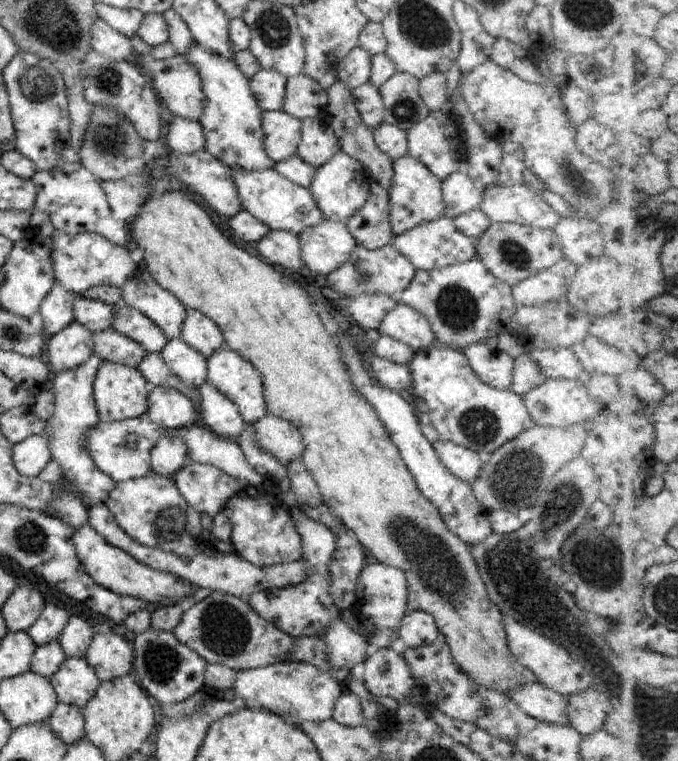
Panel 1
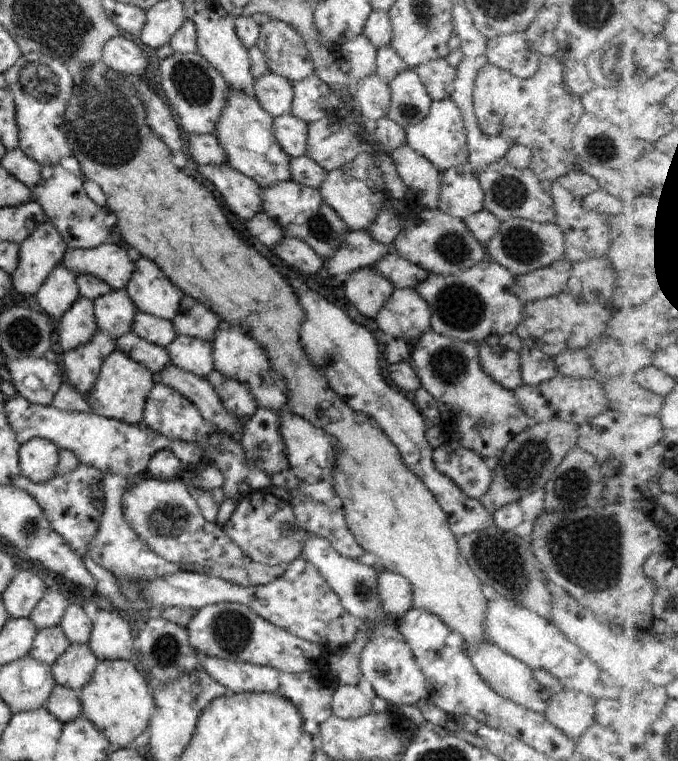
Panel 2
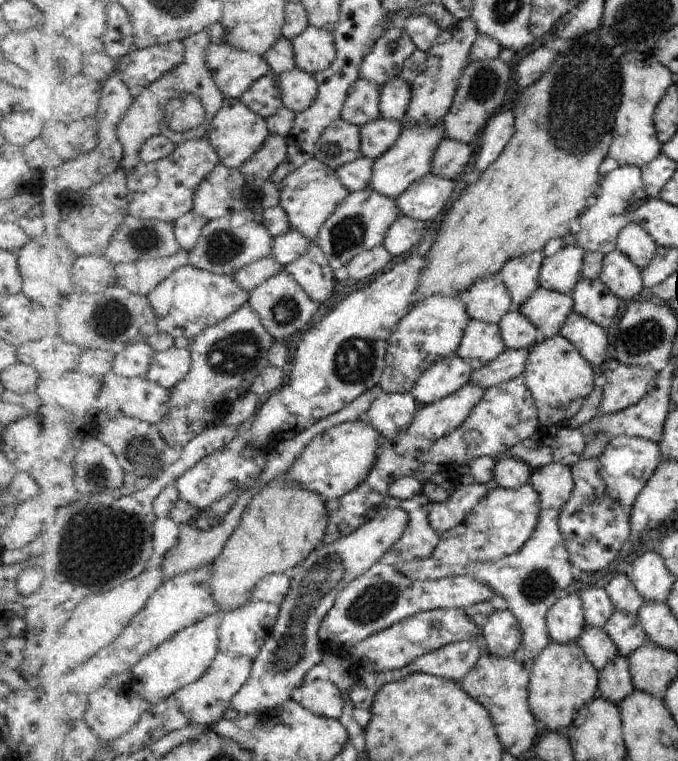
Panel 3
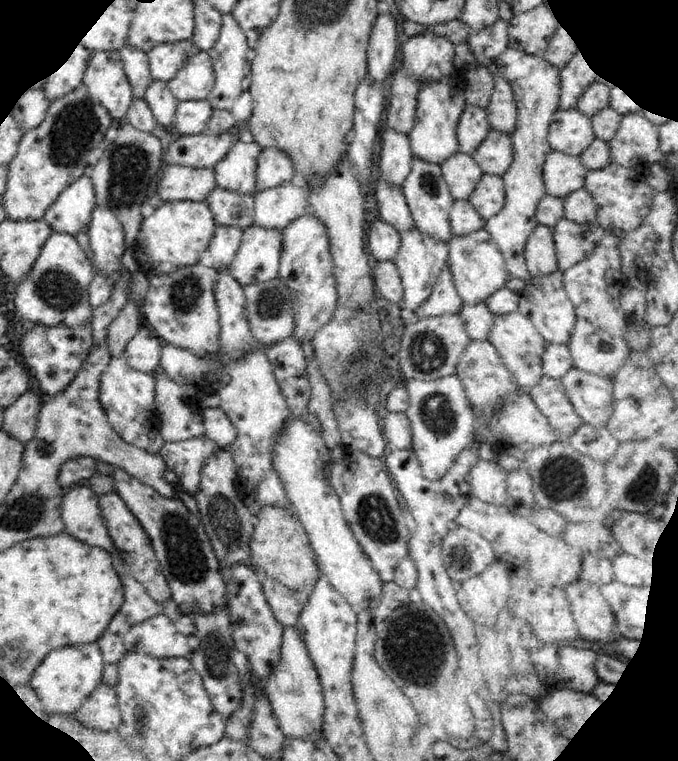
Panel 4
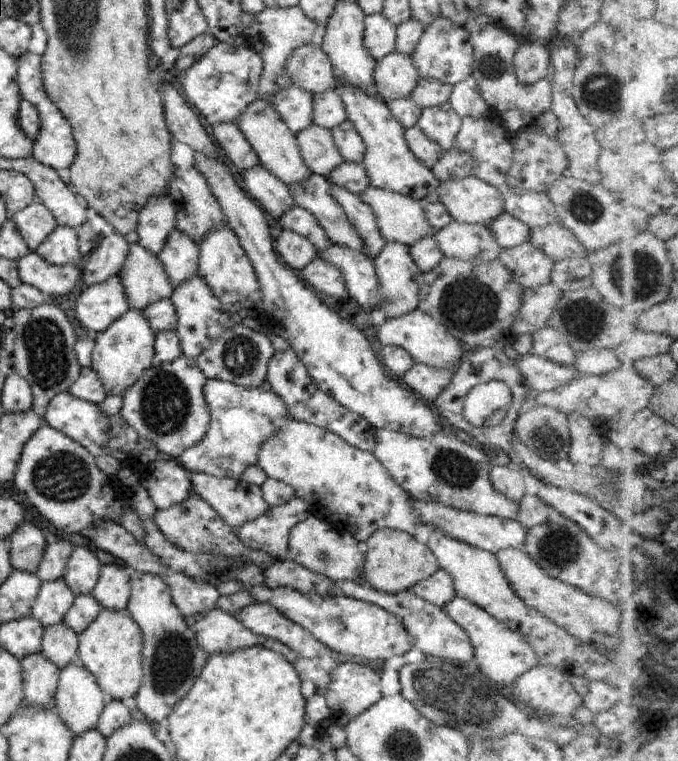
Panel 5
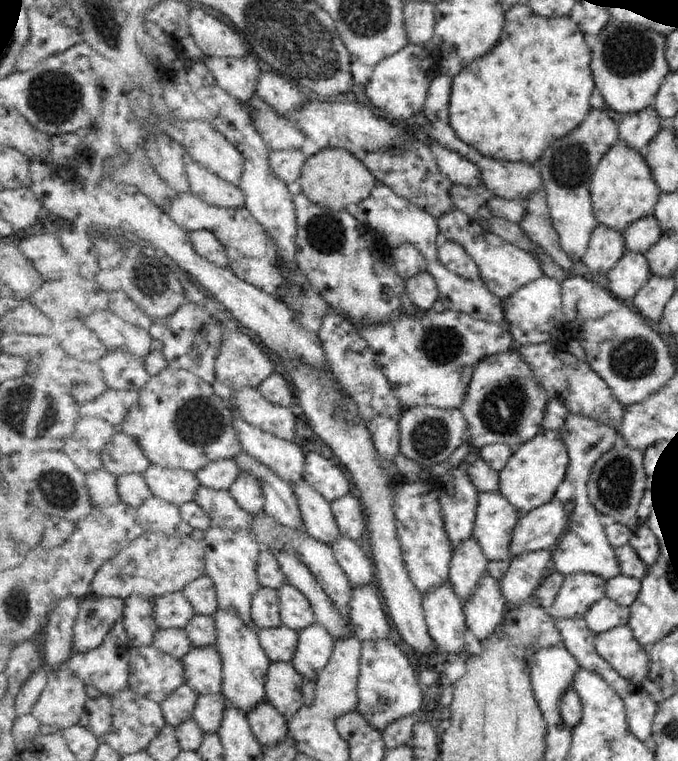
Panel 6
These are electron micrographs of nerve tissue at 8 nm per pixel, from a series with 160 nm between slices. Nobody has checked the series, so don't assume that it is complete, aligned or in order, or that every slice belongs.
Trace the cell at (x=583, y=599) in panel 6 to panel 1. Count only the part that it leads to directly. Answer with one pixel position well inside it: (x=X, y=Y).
(x=56, y=312)

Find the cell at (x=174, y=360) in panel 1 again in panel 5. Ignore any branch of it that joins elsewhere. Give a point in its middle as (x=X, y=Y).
(x=200, y=319)

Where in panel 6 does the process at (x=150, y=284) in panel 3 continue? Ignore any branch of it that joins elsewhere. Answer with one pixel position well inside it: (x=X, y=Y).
(x=122, y=454)

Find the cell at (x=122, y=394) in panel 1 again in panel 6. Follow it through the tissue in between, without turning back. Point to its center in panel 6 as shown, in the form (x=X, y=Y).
(x=530, y=477)

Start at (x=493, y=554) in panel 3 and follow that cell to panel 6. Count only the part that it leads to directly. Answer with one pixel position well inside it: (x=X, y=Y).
(x=506, y=267)

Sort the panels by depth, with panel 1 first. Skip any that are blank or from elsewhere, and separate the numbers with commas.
1, 2, 3, 4, 5, 6

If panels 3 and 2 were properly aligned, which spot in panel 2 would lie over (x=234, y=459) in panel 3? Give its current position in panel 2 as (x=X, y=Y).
(x=443, y=459)

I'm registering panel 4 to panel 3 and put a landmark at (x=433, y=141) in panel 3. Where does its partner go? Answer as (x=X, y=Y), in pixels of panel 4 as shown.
(x=411, y=133)

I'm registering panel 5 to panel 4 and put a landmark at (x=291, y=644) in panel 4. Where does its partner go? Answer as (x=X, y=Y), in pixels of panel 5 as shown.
(x=463, y=618)

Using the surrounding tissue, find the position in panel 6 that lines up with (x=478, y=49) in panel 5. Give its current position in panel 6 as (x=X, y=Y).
(x=123, y=668)

